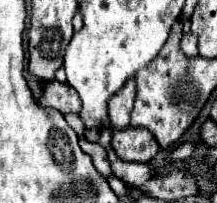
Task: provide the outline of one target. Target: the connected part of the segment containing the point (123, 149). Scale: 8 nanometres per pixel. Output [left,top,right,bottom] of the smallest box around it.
[112,126,160,162]

